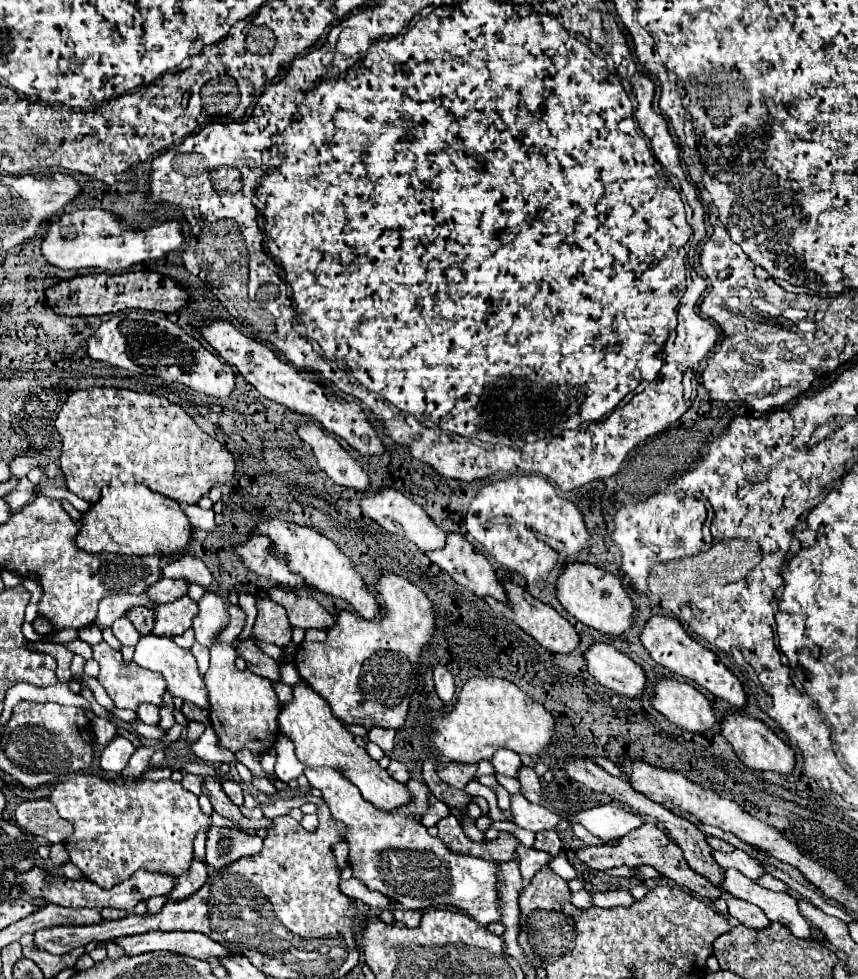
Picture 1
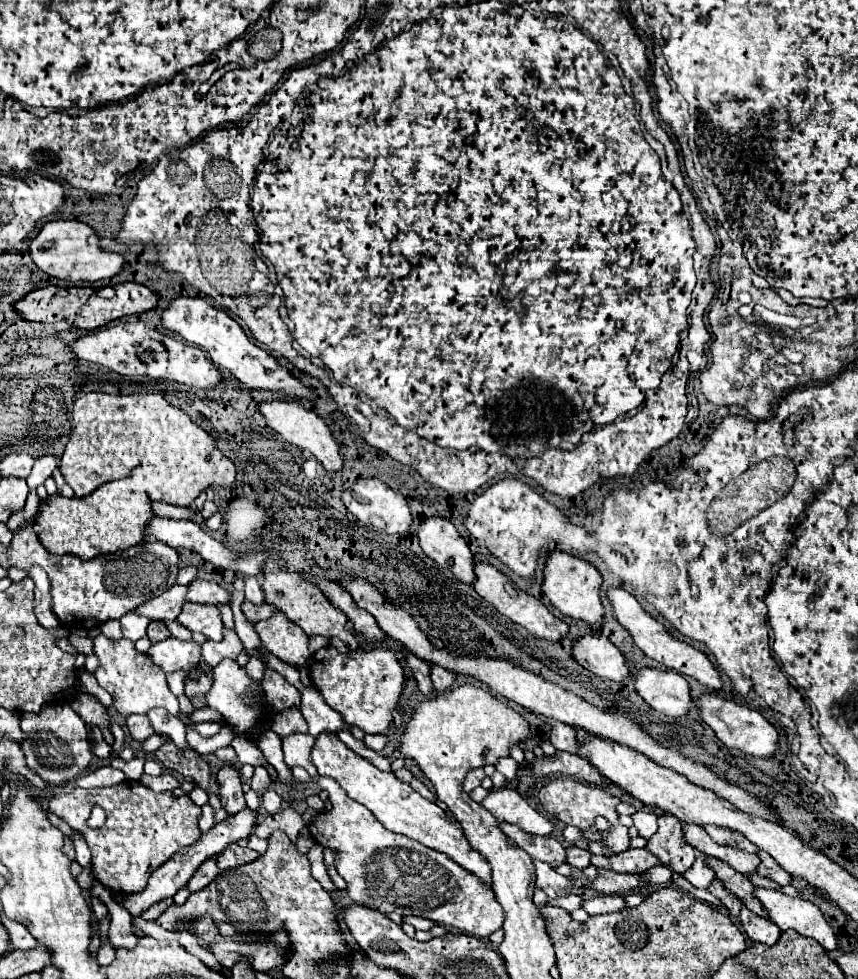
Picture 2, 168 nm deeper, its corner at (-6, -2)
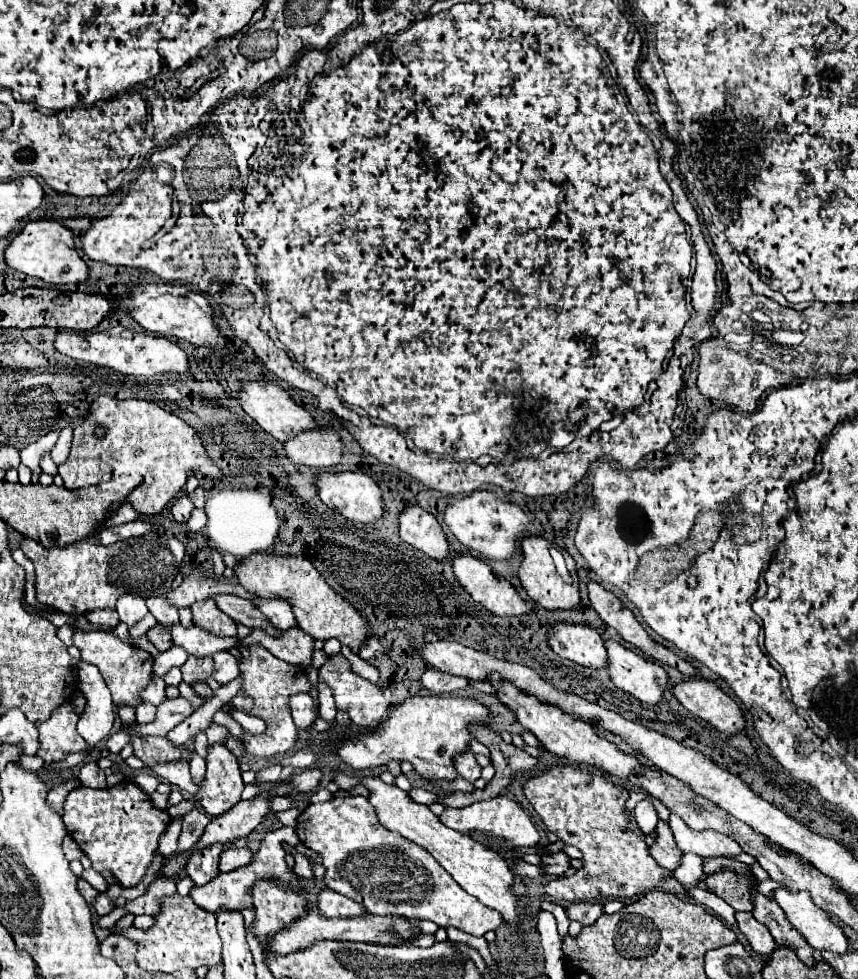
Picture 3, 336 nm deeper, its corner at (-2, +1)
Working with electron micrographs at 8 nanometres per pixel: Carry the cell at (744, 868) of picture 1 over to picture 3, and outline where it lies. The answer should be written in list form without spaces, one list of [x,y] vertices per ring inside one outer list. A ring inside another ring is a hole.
[[[670,815],[668,825],[674,833],[676,845],[684,853],[696,853],[700,857],[720,857],[720,855],[740,855],[740,845],[718,831],[694,831],[678,815]]]

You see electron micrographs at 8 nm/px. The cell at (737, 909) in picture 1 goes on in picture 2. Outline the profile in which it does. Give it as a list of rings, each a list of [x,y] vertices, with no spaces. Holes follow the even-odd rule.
[[[750,910],[740,912],[740,922],[742,922],[742,928],[748,934],[748,938],[754,942],[762,942],[762,944],[772,946],[780,938],[778,926],[774,926],[768,918],[762,918]]]

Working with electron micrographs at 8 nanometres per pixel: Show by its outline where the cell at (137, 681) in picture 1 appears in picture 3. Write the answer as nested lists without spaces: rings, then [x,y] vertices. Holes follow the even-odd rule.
[[[74,631],[72,637],[74,645],[80,649],[80,659],[86,663],[94,663],[104,679],[104,683],[108,685],[110,693],[112,693],[112,701],[114,705],[126,703],[130,707],[138,707],[138,693],[148,685],[148,681],[152,679],[152,657],[150,653],[120,641],[116,635],[112,633],[102,633],[102,631]]]

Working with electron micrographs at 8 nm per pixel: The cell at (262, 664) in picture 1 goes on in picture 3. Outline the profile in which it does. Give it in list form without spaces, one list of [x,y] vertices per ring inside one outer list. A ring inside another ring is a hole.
[[[298,693],[290,699],[290,709],[292,709],[292,717],[298,729],[306,731],[314,725],[314,721],[318,719],[318,705],[316,701],[308,695],[308,693]]]

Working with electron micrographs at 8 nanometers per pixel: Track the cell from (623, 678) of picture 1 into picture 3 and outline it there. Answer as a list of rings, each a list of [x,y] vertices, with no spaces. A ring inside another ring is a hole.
[[[550,621],[548,625],[548,645],[556,655],[590,669],[606,667],[606,647],[596,629],[566,621]]]

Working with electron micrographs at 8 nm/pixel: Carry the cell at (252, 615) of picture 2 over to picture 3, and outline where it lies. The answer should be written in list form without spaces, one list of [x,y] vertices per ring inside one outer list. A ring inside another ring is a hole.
[[[256,599],[256,607],[268,617],[272,625],[276,625],[282,631],[298,627],[294,613],[290,611],[290,603],[282,599]]]

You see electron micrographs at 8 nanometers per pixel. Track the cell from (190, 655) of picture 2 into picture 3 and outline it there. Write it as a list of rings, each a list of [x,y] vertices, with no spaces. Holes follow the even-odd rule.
[[[176,623],[174,627],[170,627],[170,633],[174,645],[182,645],[186,653],[194,657],[206,657],[214,655],[216,651],[228,651],[232,647],[240,647],[236,637],[216,637],[198,625],[184,627],[182,623]]]

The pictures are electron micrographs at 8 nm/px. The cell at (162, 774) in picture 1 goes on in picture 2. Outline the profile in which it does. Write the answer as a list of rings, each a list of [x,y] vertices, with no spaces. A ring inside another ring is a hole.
[[[166,772],[160,774],[160,776],[148,776],[148,774],[144,774],[140,778],[140,784],[144,784],[146,788],[150,788],[154,792],[166,792],[166,790],[174,790],[174,788],[180,786],[180,782],[176,780],[176,776],[166,774]]]

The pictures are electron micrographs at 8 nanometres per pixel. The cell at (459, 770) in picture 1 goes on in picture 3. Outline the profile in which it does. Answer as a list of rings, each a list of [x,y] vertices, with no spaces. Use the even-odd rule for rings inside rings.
[[[470,751],[454,757],[454,769],[456,769],[456,773],[460,777],[464,777],[470,783],[474,783],[480,777],[480,765],[476,763],[476,759],[474,759],[474,755]]]

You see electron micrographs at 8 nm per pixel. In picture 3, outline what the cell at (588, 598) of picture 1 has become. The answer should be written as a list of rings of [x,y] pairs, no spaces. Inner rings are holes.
[[[524,537],[522,543],[520,543],[520,549],[522,549],[522,563],[518,567],[518,579],[524,587],[524,591],[528,593],[528,597],[536,603],[536,605],[542,605],[544,609],[574,609],[578,603],[580,603],[580,597],[578,597],[578,577],[576,577],[576,569],[574,569],[574,559],[568,555],[568,551],[560,549],[560,553],[564,555],[566,559],[566,567],[568,567],[568,573],[570,577],[574,577],[572,583],[566,583],[560,573],[556,571],[556,565],[550,557],[550,547],[552,543],[546,541],[544,537]]]

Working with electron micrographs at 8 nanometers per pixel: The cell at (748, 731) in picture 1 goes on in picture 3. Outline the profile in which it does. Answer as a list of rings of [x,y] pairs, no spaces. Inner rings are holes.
[[[692,677],[672,687],[672,695],[696,717],[708,721],[722,733],[740,733],[744,717],[732,697],[708,679]]]

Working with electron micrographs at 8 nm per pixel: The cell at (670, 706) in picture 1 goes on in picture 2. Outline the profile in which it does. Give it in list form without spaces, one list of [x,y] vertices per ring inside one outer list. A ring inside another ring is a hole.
[[[628,664],[632,676],[636,678],[636,692],[650,704],[656,712],[684,718],[692,708],[692,694],[686,678],[682,678],[674,670],[656,670],[656,668],[640,668]]]

